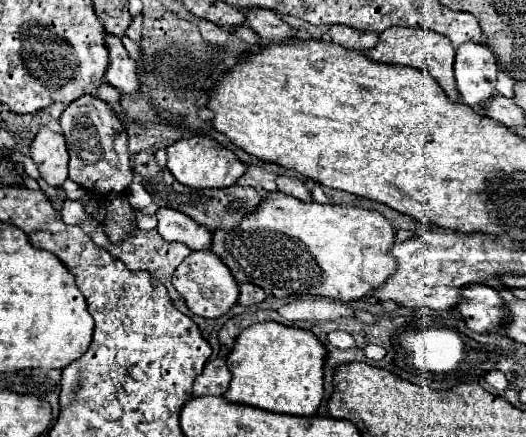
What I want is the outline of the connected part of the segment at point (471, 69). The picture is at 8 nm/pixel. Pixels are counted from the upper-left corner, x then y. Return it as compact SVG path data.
M465 42L457 48L455 80L467 106L483 106L497 90L497 60L495 54L479 42Z

